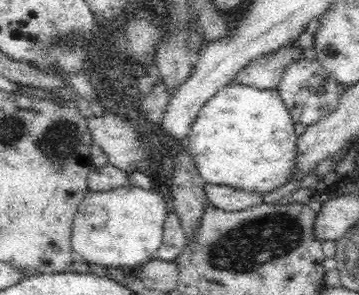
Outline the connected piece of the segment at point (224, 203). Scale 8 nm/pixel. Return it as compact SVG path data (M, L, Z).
M207 184L205 193L210 205L225 211L241 211L263 202L261 192L249 192L235 186Z

